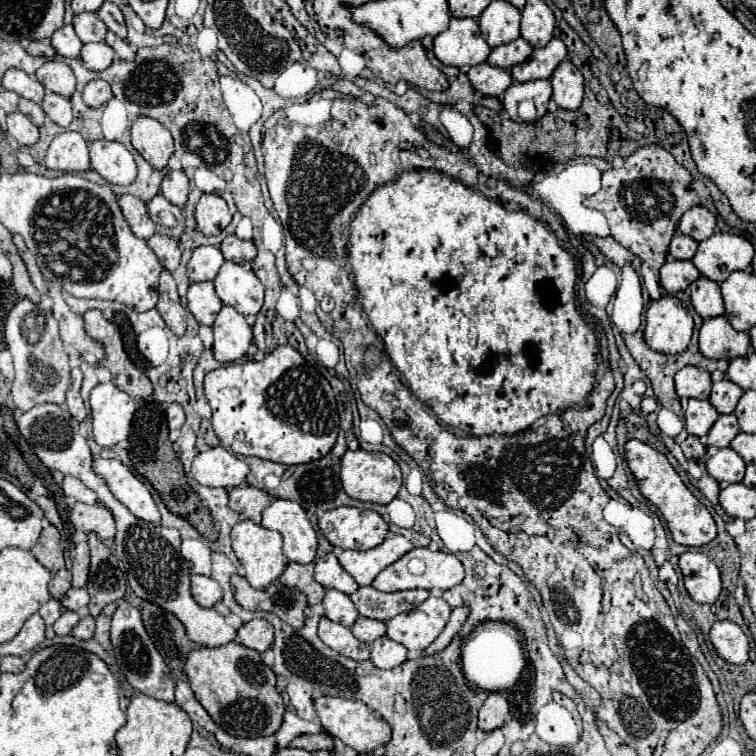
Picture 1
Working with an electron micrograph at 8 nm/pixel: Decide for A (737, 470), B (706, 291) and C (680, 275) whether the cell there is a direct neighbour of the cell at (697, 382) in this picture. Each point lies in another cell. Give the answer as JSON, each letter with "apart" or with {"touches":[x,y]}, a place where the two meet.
{"A":"apart","B":"apart","C":"apart"}

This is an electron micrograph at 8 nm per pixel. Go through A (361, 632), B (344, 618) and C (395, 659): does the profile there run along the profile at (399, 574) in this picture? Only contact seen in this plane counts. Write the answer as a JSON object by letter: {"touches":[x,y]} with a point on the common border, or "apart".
{"A":"apart","B":"apart","C":"apart"}

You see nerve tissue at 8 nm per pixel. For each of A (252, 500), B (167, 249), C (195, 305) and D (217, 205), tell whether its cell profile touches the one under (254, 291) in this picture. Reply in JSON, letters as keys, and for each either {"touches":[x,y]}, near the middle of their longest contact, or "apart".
{"A":"apart","B":"apart","C":{"touches":[216,293]},"D":"apart"}

